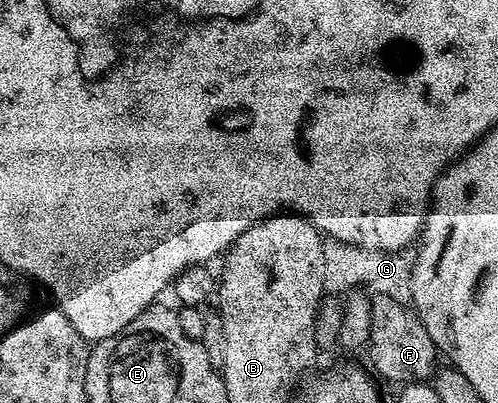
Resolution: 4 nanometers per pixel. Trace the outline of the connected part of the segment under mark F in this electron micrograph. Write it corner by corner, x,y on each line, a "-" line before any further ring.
378,300
374,305
374,326
372,327
374,344
374,369
379,377
391,380
397,386
426,382
435,375
434,359
439,359
440,353
435,348
428,330
419,323
413,323
405,317
402,309
390,300

